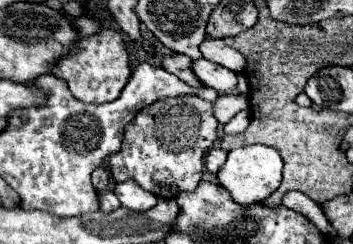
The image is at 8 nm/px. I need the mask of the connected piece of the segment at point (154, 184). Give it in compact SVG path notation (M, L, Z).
M199 97L163 99L145 107L125 127L121 151L109 157L113 181L133 179L145 191L163 199L173 199L181 191L193 191L203 175L203 157L217 139L217 125L213 103Z

